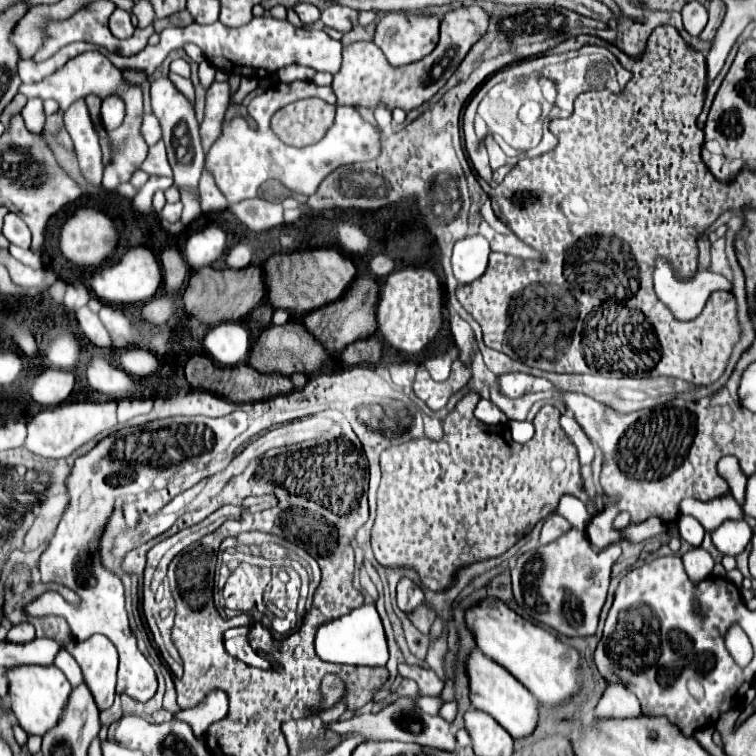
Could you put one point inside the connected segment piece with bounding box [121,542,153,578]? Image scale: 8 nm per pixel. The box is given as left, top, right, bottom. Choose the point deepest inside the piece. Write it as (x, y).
(133, 563)

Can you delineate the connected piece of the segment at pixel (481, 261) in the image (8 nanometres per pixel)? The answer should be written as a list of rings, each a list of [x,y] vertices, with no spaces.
[[[479,234],[467,236],[455,244],[451,262],[453,262],[453,274],[459,286],[471,284],[485,272],[489,254],[491,254],[489,242]]]

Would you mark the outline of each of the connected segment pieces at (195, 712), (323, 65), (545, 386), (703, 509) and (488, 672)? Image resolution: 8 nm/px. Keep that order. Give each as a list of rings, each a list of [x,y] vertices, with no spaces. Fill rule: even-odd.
[[[211,690],[198,706],[181,710],[181,720],[188,723],[196,737],[202,738],[213,722],[219,722],[227,716],[229,704],[223,690]]]
[[[259,16],[253,18],[249,24],[241,26],[241,28],[227,28],[221,22],[213,22],[207,26],[199,26],[199,24],[189,24],[185,28],[177,28],[177,26],[169,26],[161,32],[161,42],[157,46],[145,46],[141,52],[133,54],[133,56],[119,56],[115,52],[109,50],[99,50],[101,54],[105,54],[107,58],[111,58],[111,62],[117,68],[127,68],[127,66],[135,66],[141,70],[147,70],[147,74],[151,76],[155,72],[155,68],[163,62],[163,58],[167,56],[171,50],[181,48],[185,44],[197,44],[205,58],[215,66],[225,70],[227,74],[251,74],[257,78],[265,78],[273,72],[277,72],[283,66],[289,64],[301,64],[301,66],[309,66],[315,68],[319,72],[331,72],[335,74],[341,68],[341,42],[329,38],[323,30],[315,30],[315,28],[297,28],[293,24],[289,24],[287,20],[275,20],[273,16]]]
[[[513,372],[513,374],[503,374],[499,378],[499,386],[501,386],[501,392],[511,396],[511,398],[517,398],[517,396],[523,396],[527,392],[545,392],[545,390],[555,390],[551,382],[543,380],[543,378],[535,378],[535,376],[529,376],[529,374],[521,374],[521,372]]]
[[[733,494],[719,496],[711,502],[699,502],[695,498],[685,498],[679,506],[679,514],[693,516],[707,532],[713,532],[725,520],[743,518],[743,510],[739,502],[733,498]]]
[[[471,650],[471,654],[465,660],[465,670],[467,670],[467,678],[469,678],[469,700],[471,706],[487,712],[489,716],[493,716],[503,728],[509,730],[509,734],[513,738],[521,738],[533,732],[533,728],[537,726],[537,700],[531,696],[531,692],[527,688],[521,686],[521,682],[517,678],[513,678],[503,666],[499,666],[497,662],[493,662],[491,658],[487,658],[481,650]]]

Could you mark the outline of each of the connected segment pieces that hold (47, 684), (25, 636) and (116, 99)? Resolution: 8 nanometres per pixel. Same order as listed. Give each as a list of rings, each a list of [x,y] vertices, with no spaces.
[[[23,664],[23,666],[7,668],[5,676],[9,680],[11,710],[17,716],[19,726],[27,734],[37,734],[37,736],[45,734],[59,720],[59,714],[67,702],[67,694],[71,692],[71,684],[65,678],[65,674],[57,666]]]
[[[21,622],[17,626],[11,626],[11,630],[7,634],[7,640],[9,642],[17,642],[17,644],[31,642],[33,638],[35,638],[35,628],[29,622]]]
[[[111,94],[103,100],[103,106],[101,106],[101,122],[105,126],[105,130],[113,130],[117,126],[121,126],[125,118],[125,102],[121,96],[117,94]]]

